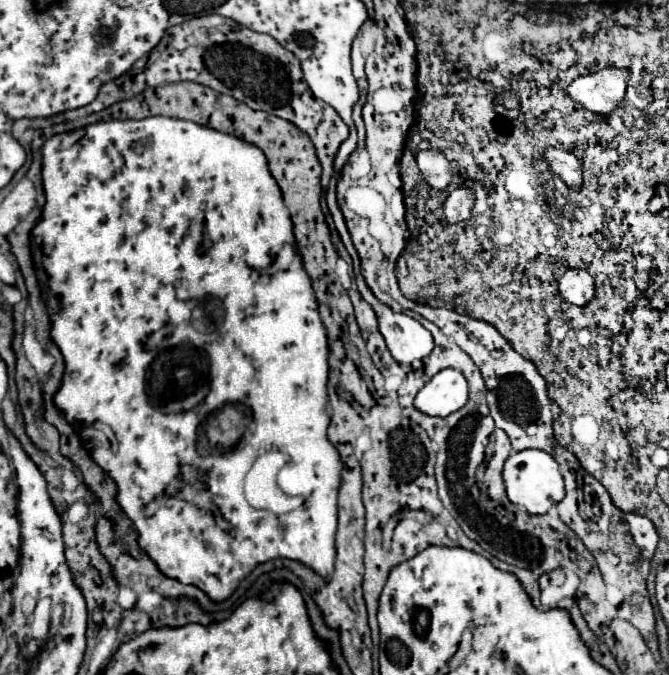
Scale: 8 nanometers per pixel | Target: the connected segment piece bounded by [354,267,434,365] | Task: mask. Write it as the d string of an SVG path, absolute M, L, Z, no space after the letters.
M354 267L354 275L356 275L360 295L372 305L378 317L380 333L392 357L402 365L410 365L412 361L424 359L426 355L430 355L434 347L430 331L424 329L416 319L404 313L394 313L390 307L378 307L378 299L374 297L374 293L368 289L368 285L360 275L360 267Z

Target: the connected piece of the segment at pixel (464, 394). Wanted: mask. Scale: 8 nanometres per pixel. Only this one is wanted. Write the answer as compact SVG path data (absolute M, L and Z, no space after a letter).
M456 369L436 373L416 395L414 407L432 417L448 417L464 407L468 399L468 383Z

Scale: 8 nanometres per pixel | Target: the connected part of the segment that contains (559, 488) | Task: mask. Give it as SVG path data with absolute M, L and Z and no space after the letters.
M524 449L518 453L516 451L510 453L510 457L504 463L502 479L504 479L508 499L514 505L524 507L532 515L542 515L564 499L564 479L560 475L558 463L554 461L552 455L540 449Z

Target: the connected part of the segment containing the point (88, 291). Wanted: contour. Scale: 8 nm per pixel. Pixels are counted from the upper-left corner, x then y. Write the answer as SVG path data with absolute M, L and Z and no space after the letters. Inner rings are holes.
M146 117L146 119L140 119L140 121L132 121L132 119L128 119L128 121L104 121L104 123L94 123L94 125L88 125L88 127L86 127L86 129L84 129L84 137L80 137L80 139L78 139L78 141L74 141L74 143L72 143L72 145L70 145L70 147L66 147L66 145L64 145L64 141L66 141L66 139L68 139L68 135L54 135L54 137L50 137L50 139L48 139L48 141L46 141L46 145L44 145L44 149L42 149L42 155L44 155L44 161L42 161L42 181L44 181L44 191L46 191L46 205L44 205L44 211L42 211L42 219L40 219L40 223L38 223L38 225L36 225L36 227L34 227L34 229L32 229L32 233L34 233L34 235L36 235L36 237L42 237L42 251L44 251L44 267L46 267L46 273L48 273L48 277L50 277L50 287L52 287L52 289L54 289L54 291L56 291L56 293L58 293L58 295L60 295L60 307L62 307L62 311L64 311L64 317L58 317L58 315L50 315L50 319L52 319L52 339L54 339L54 343L56 343L56 345L58 345L58 347L60 347L60 351L62 351L62 355L64 355L64 363L66 363L66 371L64 371L64 379L62 379L62 387L60 387L60 389L58 389L58 393L56 393L56 397L54 397L54 403L56 403L56 407L58 407L58 409L60 409L60 411L62 411L62 413L64 413L64 415L66 415L66 419L68 419L68 421L70 421L70 423L72 423L72 425L74 425L74 427L76 427L76 429L78 429L78 431L80 431L80 433L82 433L82 435L84 435L84 439L100 439L100 441L102 441L102 443L104 443L104 447L94 447L94 441L88 441L88 443L86 443L86 447L88 447L88 449L90 449L90 451L92 451L92 459L94 459L94 461L96 461L96 463L98 463L98 465L100 465L100 467L102 467L102 469L104 469L104 471L106 471L106 473L108 473L108 475L110 475L110 477L112 477L112 479L114 479L114 481L116 481L116 485L118 485L118 503L120 503L120 507L122 507L122 511L124 511L124 513L126 513L126 515L128 515L128 517L130 517L130 519L132 519L132 523L134 523L134 529L136 529L136 531L138 531L138 533L140 533L140 537L138 537L138 543L140 543L140 547L142 547L142 549L144 549L144 551L146 551L146 553L148 553L148 555L150 555L150 557L152 557L152 559L154 559L154 563L156 563L156 565L158 565L158 567L160 567L160 571L162 571L162 573L164 573L164 575L166 575L166 577L172 577L172 579L178 579L178 581L182 581L182 583L190 583L190 585L196 585L196 587L200 587L200 589L202 589L202 591L204 591L204 593L208 593L208 595L210 595L210 599L214 599L214 601L224 601L224 599L228 599L228 597L230 597L230 595L232 595L232 591L234 591L234 589L236 589L236 587L238 587L238 583L240 583L240 581L242 581L242 579L244 579L244 577L246 577L246 575L248 575L248 573L250 573L250 571L252 571L252 569L254 569L254 567L256 567L256 565L260 565L260 563L264 563L264 561L270 561L270 559L276 559L276 557L288 557L288 559L296 559L296 561L302 561L302 563L304 563L304 565L308 565L308 567L310 567L310 569L314 569L314 571L316 571L316 573L318 573L318 575L322 575L322 577L324 577L324 579L326 579L326 581L328 581L328 579L330 579L330 575L332 575L332 571L334 571L334 559L336 559L336 545L334 545L334 533L336 533L336 521L338 521L338 509L336 509L336 497L338 497L338 487L340 487L340 471L342 471L342 463L340 463L340 455L338 455L338 451L336 451L336 449L334 449L334 447L332 447L332 443L330 443L330 441L328 441L328 437L326 437L326 429L328 429L328 425L330 425L330 417L328 417L328 413L326 413L326 411L324 411L324 405L326 405L326 403L328 403L328 393L326 393L326 381L328 381L328 337L326 337L326 329L324 329L324 325L322 325L322 321L320 321L320 315L318 315L318 303L316 303L316 299L314 299L314 293L312 293L312 283L310 283L310 279L308 279L308 275L306 275L306 271L304 271L304 267L302 267L302 259L295 259L295 260L294 260L294 261L293 261L293 262L292 262L292 263L290 263L290 267L288 267L288 269L286 269L286 271L274 271L274 273L270 273L270 271L268 271L268 269L270 269L270 265L272 265L272 261L274 261L274 257L276 257L276 255L278 255L278 251L280 251L280 249L282 249L282 245L284 245L284 243L294 243L294 235L292 235L292 219L290 219L290 215L288 215L288 209L286 209L286 207L284 207L284 201L282 201L282 195L280 195L280 187L278 187L278 183L276 183L276 181L274 181L274 179L272 179L272 175L270 175L270 171L268 171L268 163L266 163L266 159L264 159L264 153L262 153L262 151L260 151L260 149L258 149L258 147L256 147L256 145L252 145L252 143L244 143L244 141L242 141L242 139L236 139L236 137L234 137L234 135L226 135L226 133L220 133L220 131L214 131L214 129L208 129L208 127L202 127L202 125L198 125L198 123L192 123L192 121L182 121L182 119L172 119L172 117ZM206 295L214 295L214 297L218 297L218 295L220 295L220 299L222 299L222 301L224 301L224 307L226 307L226 315L224 315L224 307L220 307L220 299L204 299L204 297L206 297ZM200 299L204 299L204 303L202 303L202 305L200 305L200 307L198 307L198 309L196 309L196 317L198 317L198 313L200 313L200 325L202 325L202 319L206 319L206 323L204 323L204 325L206 325L206 329L204 329L204 331L206 331L206 333L196 333L196 331L194 331L194 345L196 345L196 347L200 347L200 349L204 349L204 351L206 351L206 353L208 353L208 355L210 355L210 375L212 375L212 369L214 369L214 359L216 359L216 365L218 365L218 359L230 359L230 393L232 393L232 395L230 395L230 401L232 401L232 403L244 403L244 405L248 405L248 407L250 407L250 409L252 409L252 413L254 413L254 419L256 419L256 423L255 423L255 420L254 420L254 426L247 426L247 427L246 427L246 429L248 429L248 430L246 430L246 431L249 431L249 432L245 432L245 433L244 433L244 435L243 435L243 438L242 438L242 439L241 439L241 440L240 440L240 442L239 442L239 443L238 443L238 446L236 446L236 449L231 449L231 450L230 450L230 451L227 451L227 452L224 452L224 453L220 453L220 454L217 454L217 456L216 456L216 454L213 454L213 461L212 461L212 459L210 459L210 463L213 463L213 469L212 469L212 467L210 467L210 463L208 463L208 461L206 461L206 459L204 459L204 457L200 457L200 455L198 455L198 453L196 453L196 433L194 433L194 431L196 431L196 427L198 427L198 423L200 423L200 419L198 419L198 413L196 413L196 411L194 411L194 409L192 409L192 411L186 411L186 413L178 413L178 415L166 415L166 413L162 413L162 411L154 411L154 407L152 407L152 405L150 405L150 403L148 403L148 397L146 397L146 391L144 391L144 385L142 385L142 383L144 383L144 375L146 375L146 367L148 367L148 365L150 365L150 361L152 361L152 359L154 359L154 353L148 353L148 351L144 351L144 341L146 341L146 337L148 337L148 335L150 335L150 333L154 333L154 331L158 331L158 329L162 329L162 327L164 327L164 325L166 325L166 323L172 323L172 321L174 321L174 322L175 322L175 317L176 317L176 326L178 326L178 323L182 323L182 322L181 322L181 321L184 321L184 319L188 319L188 317L190 317L190 319L191 319L191 315L190 315L190 311L192 311L192 309L194 309L194 301L196 301L196 303L198 303L198 301L200 301ZM96 421L102 421L102 423L106 423L106 425L110 425L110 427L112 427L112 431L114 431L114 435L116 435L116 439L118 439L118 453L112 453L112 449L110 449L110 441L108 441L108 439L106 439L106 435L104 435L104 433L100 433L100 431L98 431L98 433L96 433L96 429L92 429L92 423L96 423ZM266 451L282 451L282 453L288 453L288 455L290 455L290 463L288 463L288 465L286 465L286 467L284 467L284 471L280 471L280 475L278 475L278 477L280 477L280 479L278 479L278 487L280 487L280 489L282 489L282 491L284 491L284 493L286 493L286 495L290 495L290 497L294 497L294 495L300 495L300 497L302 497L302 499L304 499L304 507L300 507L300 509L296 509L296 511L290 511L290 513L286 513L286 515L282 515L282 517L280 517L280 515L276 515L276 513L272 513L272 511L256 511L256 509L252 509L252 507L250 507L250 505L248 505L248 503L246 503L246 499L244 499L244 481L242 481L242 479L244 479L244 475L246 475L246 473L248 473L248 469L250 469L250 465L252 465L252 459L256 459L256 457L258 457L258 455L262 455L262 453L266 453ZM182 465L194 465L194 467L200 467L200 469L202 469L202 471L204 471L204 477L202 477L202 481L206 481L206 483L208 483L208 489L210 489L210 493L212 493L212 499L214 499L214 503L216 503L216 507L218 507L218 509L220 509L220 513L222 513L222 517L224 517L224 521L226 521L226 523L228 523L228 525L230 525L230 527L232 527L232 529L230 529L230 531L226 531L226 529L222 529L222 527L220 527L220 525L216 525L216 519L214 519L214 515L212 515L212 513L210 513L210 511L202 511L202 509L198 509L198 507L196 507L196 505L188 505L188 501L184 501L184 499L178 499L178 497L166 497L166 487L168 487L168 483L172 483L172 481L174 481L174 479L176 479L176 477L178 477L178 475L180 475L180 467L182 467Z

